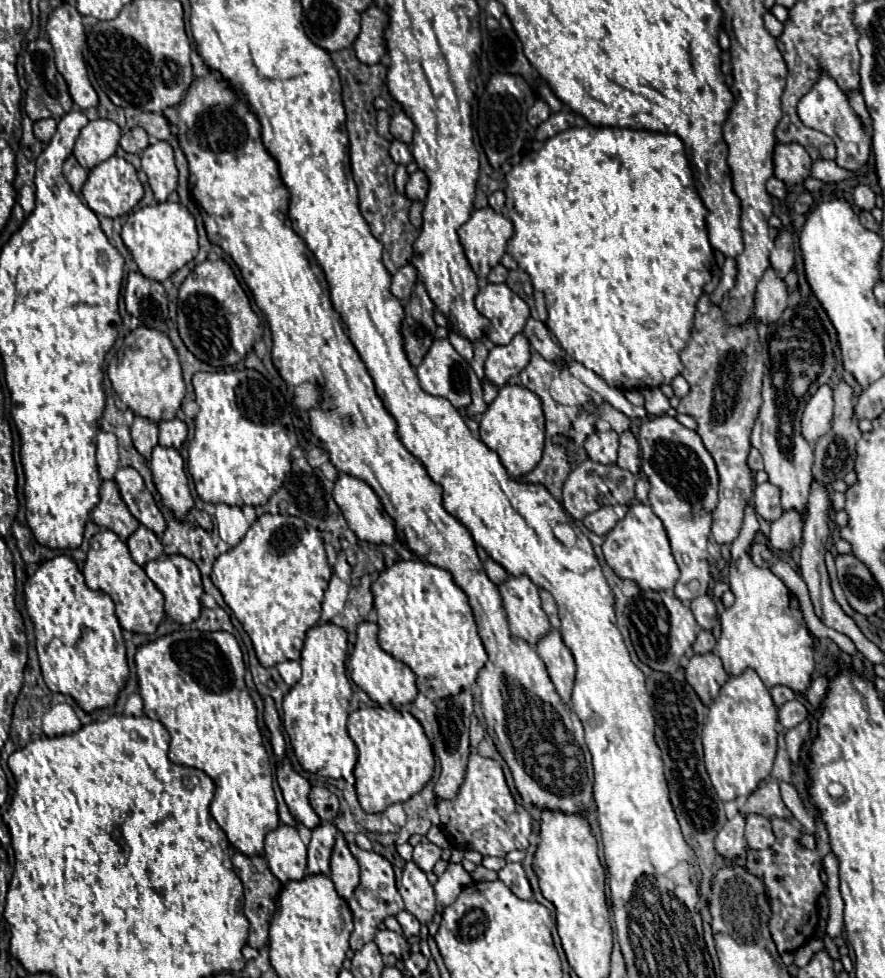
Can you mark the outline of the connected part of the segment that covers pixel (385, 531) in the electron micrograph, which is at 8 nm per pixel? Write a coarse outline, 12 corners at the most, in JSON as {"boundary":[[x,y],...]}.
{"boundary":[[338,473],[332,497],[358,539],[396,539],[366,481]]}

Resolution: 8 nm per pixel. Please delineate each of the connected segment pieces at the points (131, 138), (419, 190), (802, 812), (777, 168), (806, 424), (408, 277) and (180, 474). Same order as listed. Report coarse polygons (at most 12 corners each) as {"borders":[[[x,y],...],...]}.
{"borders":[[[142,127],[126,131],[120,147],[140,155],[148,147],[148,135]],[[418,169],[408,177],[406,197],[424,201],[428,179]],[[780,782],[784,804],[793,817],[805,829],[814,835],[814,817],[808,815],[794,786]],[[776,143],[774,177],[802,183],[812,159],[800,143]],[[822,385],[802,415],[802,435],[816,443],[830,431],[832,389]],[[402,267],[392,277],[396,299],[410,299],[416,269]],[[156,445],[150,471],[178,521],[194,507],[180,453]]]}

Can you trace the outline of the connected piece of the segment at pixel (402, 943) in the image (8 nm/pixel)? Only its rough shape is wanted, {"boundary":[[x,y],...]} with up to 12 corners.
{"boundary":[[390,929],[378,931],[374,943],[382,955],[402,957],[408,941]]}

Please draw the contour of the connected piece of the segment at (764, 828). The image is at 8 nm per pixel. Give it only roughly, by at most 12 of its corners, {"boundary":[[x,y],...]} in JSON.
{"boundary":[[746,815],[746,841],[754,851],[772,847],[770,821]]}

